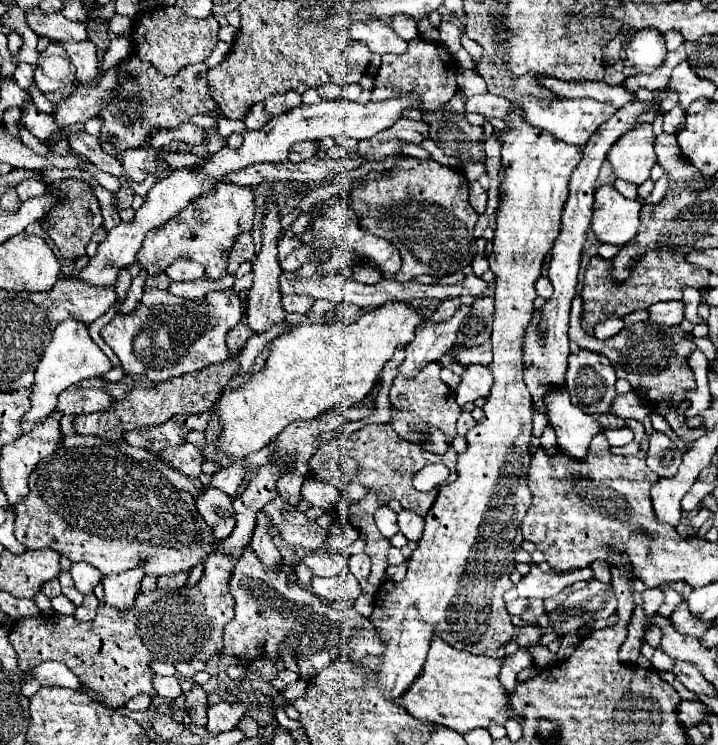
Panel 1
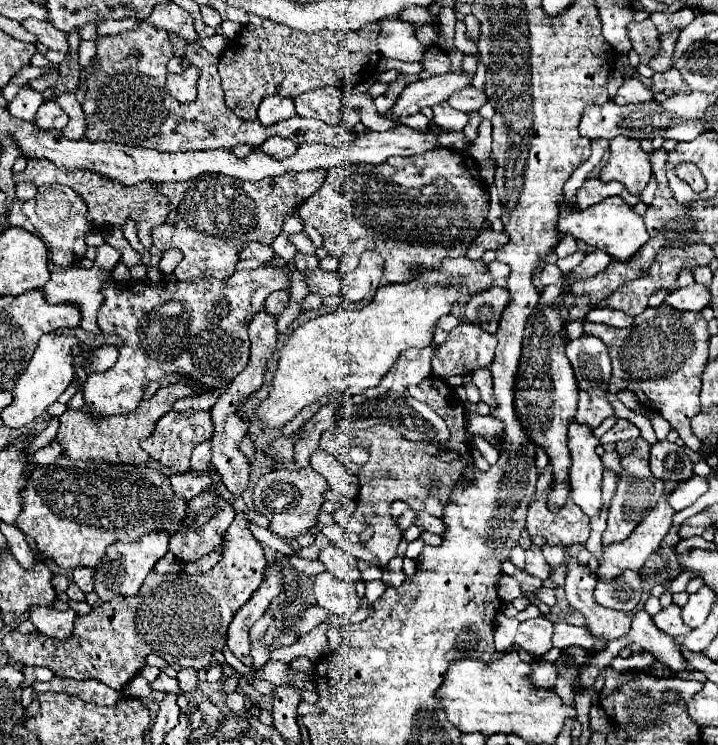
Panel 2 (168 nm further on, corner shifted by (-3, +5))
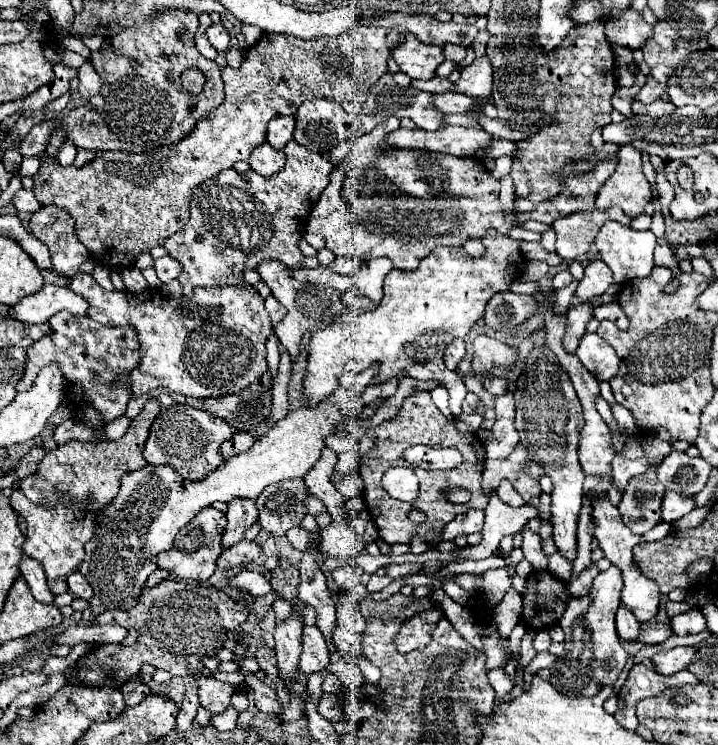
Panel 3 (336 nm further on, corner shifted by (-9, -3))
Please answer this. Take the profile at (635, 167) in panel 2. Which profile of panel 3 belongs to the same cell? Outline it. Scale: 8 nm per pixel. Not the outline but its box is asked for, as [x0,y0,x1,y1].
[597,147,651,217]

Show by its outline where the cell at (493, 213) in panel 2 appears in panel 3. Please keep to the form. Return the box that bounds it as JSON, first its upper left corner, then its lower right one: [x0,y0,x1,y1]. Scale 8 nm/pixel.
[303,229,525,415]

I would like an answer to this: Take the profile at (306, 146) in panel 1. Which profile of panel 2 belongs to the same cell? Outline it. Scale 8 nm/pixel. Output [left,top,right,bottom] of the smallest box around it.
[259,137,297,159]

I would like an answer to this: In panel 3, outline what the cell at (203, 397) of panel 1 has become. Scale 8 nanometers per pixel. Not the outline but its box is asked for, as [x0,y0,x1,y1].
[21,399,161,509]

